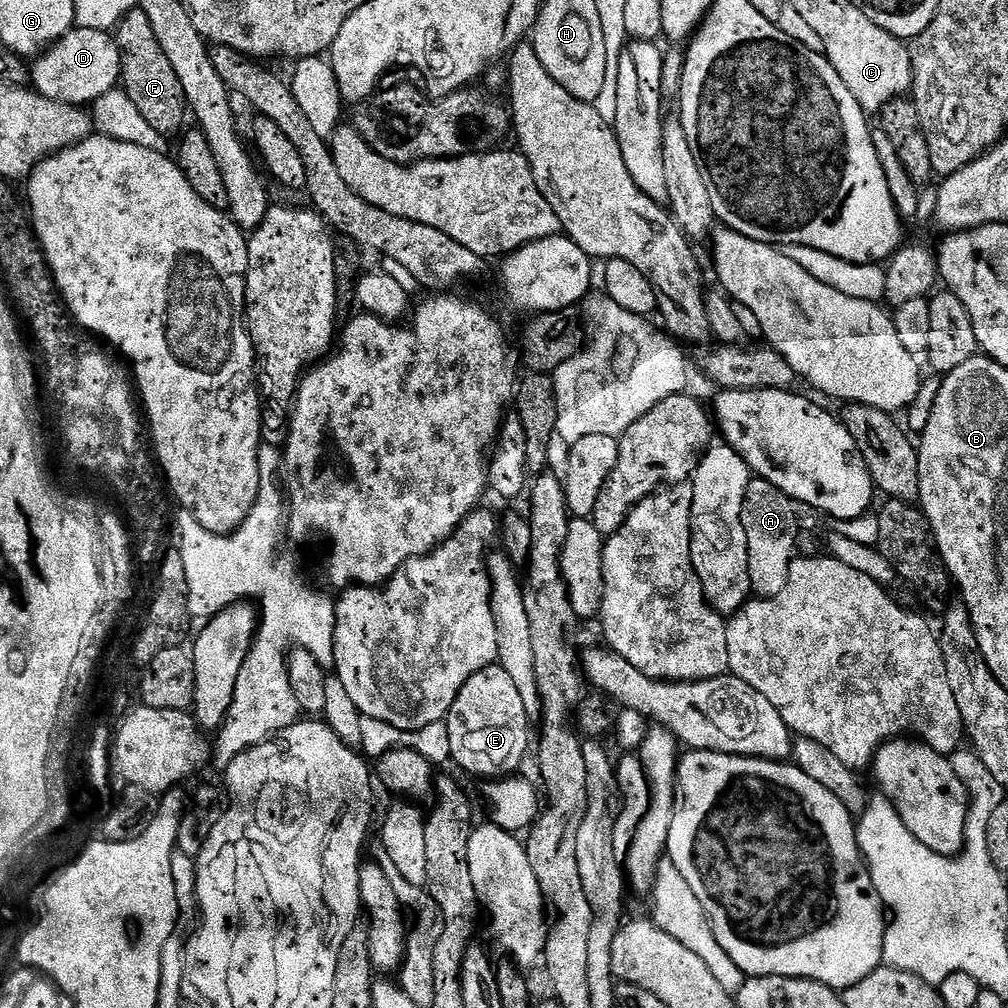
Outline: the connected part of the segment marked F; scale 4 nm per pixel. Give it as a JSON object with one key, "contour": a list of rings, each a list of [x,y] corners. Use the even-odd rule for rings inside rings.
{"contour":[[[138,6],[115,29],[116,45],[120,48],[120,78],[122,90],[138,106],[138,114],[158,130],[158,134],[172,138],[185,127],[184,115],[189,115],[188,101],[184,99],[182,82],[178,82],[178,74],[174,74],[174,66],[170,66],[170,58],[158,43],[154,35],[154,26],[150,26],[150,18]]]}

